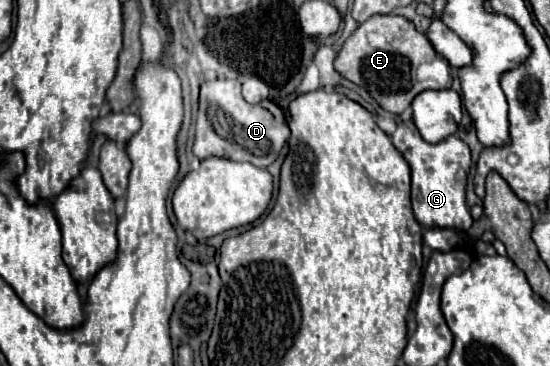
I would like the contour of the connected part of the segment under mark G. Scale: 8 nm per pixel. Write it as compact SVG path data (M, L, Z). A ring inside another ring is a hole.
M412 120L400 122L392 134L392 144L406 158L412 170L412 210L416 220L428 228L462 228L472 226L466 206L466 176L470 170L470 150L458 136L448 136L438 144L426 142Z

